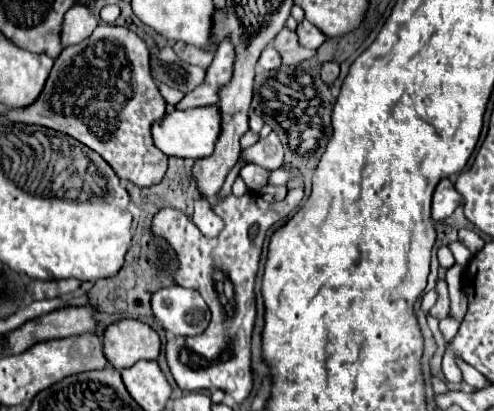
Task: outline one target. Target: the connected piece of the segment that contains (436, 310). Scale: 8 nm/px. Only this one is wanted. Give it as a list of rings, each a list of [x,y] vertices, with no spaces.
[[[438,280],[436,282],[436,292],[438,292],[438,302],[430,308],[430,314],[438,320],[446,318],[448,312],[450,312],[450,300],[448,300],[448,288],[444,284],[444,280]]]

